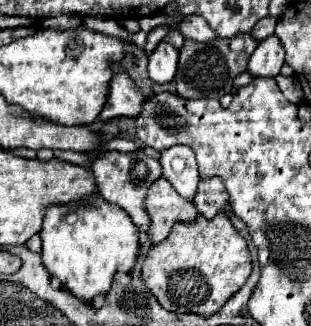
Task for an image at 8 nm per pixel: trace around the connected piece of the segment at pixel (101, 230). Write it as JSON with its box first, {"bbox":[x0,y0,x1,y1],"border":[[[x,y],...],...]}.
{"bbox":[40,194,138,302],"border":[[[98,194],[60,206],[48,206],[40,236],[42,264],[50,276],[56,276],[68,292],[84,302],[92,302],[94,296],[106,294],[114,272],[130,272],[136,262],[138,228],[124,210],[108,204]]]}

